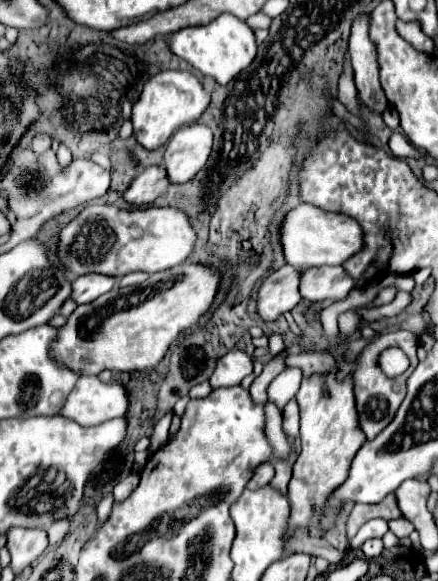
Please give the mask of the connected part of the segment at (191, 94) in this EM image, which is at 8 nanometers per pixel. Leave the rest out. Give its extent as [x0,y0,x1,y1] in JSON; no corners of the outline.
[133,69,211,149]

